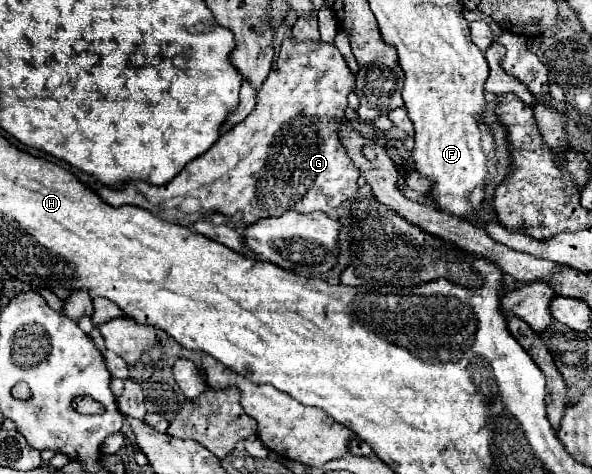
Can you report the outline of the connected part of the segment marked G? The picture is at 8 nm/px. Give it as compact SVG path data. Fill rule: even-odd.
M287 38L281 44L275 70L269 72L263 88L257 92L255 110L243 122L231 128L231 132L225 132L203 156L187 164L187 168L183 168L179 176L175 176L165 186L151 186L147 182L125 182L117 190L111 190L109 186L95 186L95 192L111 206L133 204L153 214L163 214L165 218L167 212L171 212L171 222L175 222L175 216L191 216L191 220L187 220L187 226L195 220L207 218L215 210L223 212L229 218L229 226L235 230L247 228L261 218L281 216L287 210L319 210L329 214L341 204L355 200L359 194L359 170L353 166L345 148L337 140L337 120L343 118L347 94L353 86L355 76L335 46L323 42L295 42ZM171 198L197 198L199 202L167 202Z

